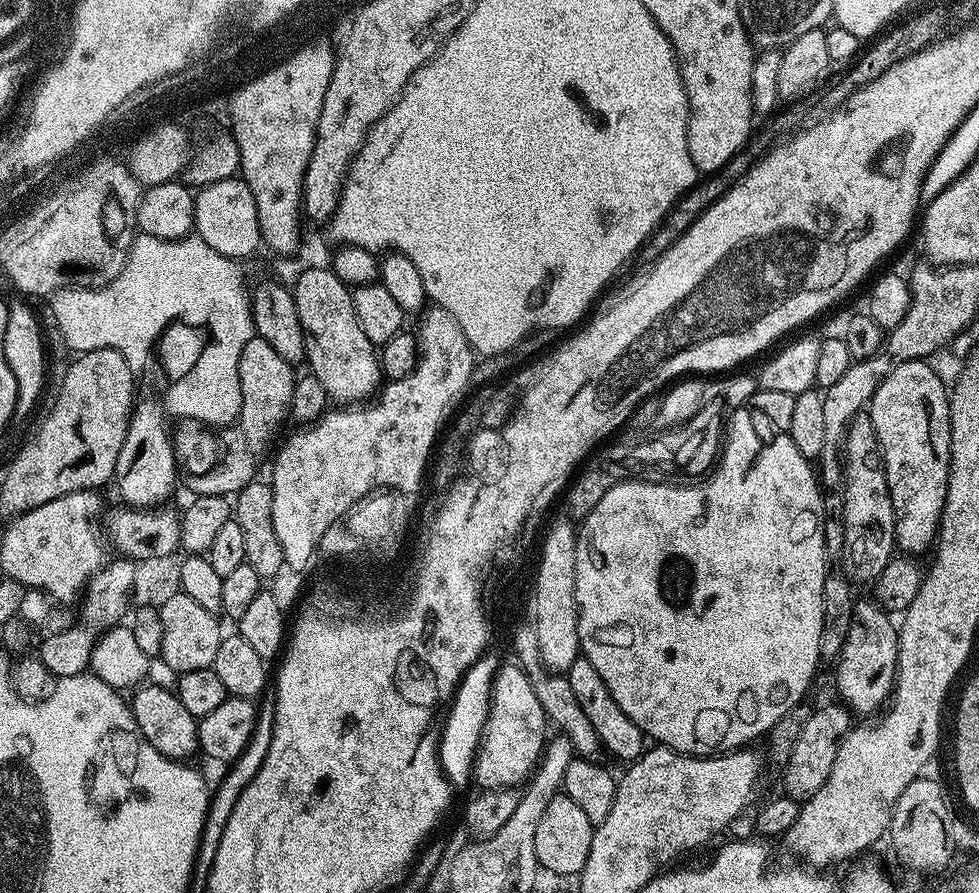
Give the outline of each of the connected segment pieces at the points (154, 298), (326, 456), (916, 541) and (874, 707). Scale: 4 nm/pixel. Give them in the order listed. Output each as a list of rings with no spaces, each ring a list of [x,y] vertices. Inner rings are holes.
[[[140,234],[133,239],[132,251],[128,253],[128,261],[124,263],[124,268],[118,274],[118,278],[111,280],[104,288],[64,288],[60,292],[53,292],[50,296],[50,301],[52,301],[50,311],[56,319],[57,326],[60,328],[62,337],[68,344],[69,349],[91,350],[94,348],[113,348],[124,355],[126,362],[133,370],[140,370],[140,368],[147,366],[148,359],[152,356],[152,347],[155,346],[156,339],[176,320],[178,327],[185,328],[192,335],[192,348],[186,349],[184,357],[180,360],[180,364],[176,364],[172,368],[173,384],[166,385],[164,396],[162,395],[164,411],[172,418],[196,420],[199,424],[215,426],[216,428],[226,428],[228,425],[233,424],[242,410],[242,386],[238,378],[238,362],[242,354],[242,346],[246,346],[246,342],[250,342],[250,338],[256,330],[252,321],[250,288],[249,285],[244,285],[244,272],[240,268],[243,267],[237,261],[218,254],[218,250],[210,250],[210,246],[206,246],[206,242],[202,242],[200,237],[195,234],[185,236],[183,240],[159,240],[153,236]]]
[[[425,307],[419,320],[418,359],[410,374],[397,380],[388,380],[363,406],[336,406],[325,411],[311,424],[297,427],[297,432],[284,445],[281,443],[275,449],[276,461],[272,464],[270,479],[272,521],[274,534],[278,534],[278,546],[282,546],[284,563],[289,569],[304,564],[320,532],[373,484],[395,484],[400,488],[414,489],[417,482],[425,483],[430,457],[453,411],[452,403],[469,390],[478,356],[473,352],[466,334],[462,334],[462,326],[454,322],[445,308]]]
[[[927,359],[904,360],[880,381],[866,409],[874,434],[878,438],[880,459],[892,505],[896,511],[896,548],[904,554],[920,554],[933,547],[940,531],[940,515],[946,502],[948,465],[952,462],[952,411],[948,405],[949,389],[940,376],[928,365]]]
[[[857,599],[853,603],[850,634],[846,634],[846,642],[834,664],[836,692],[841,696],[837,697],[853,713],[861,712],[864,715],[861,717],[868,718],[885,707],[888,697],[892,695],[892,687],[896,684],[899,641],[900,633],[893,617],[875,599]]]

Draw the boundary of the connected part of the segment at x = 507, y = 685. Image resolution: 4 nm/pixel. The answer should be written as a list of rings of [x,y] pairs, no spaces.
[[[512,664],[500,666],[492,680],[488,720],[485,722],[474,767],[474,780],[476,784],[480,783],[481,789],[523,785],[536,771],[544,755],[544,711],[524,669]]]

